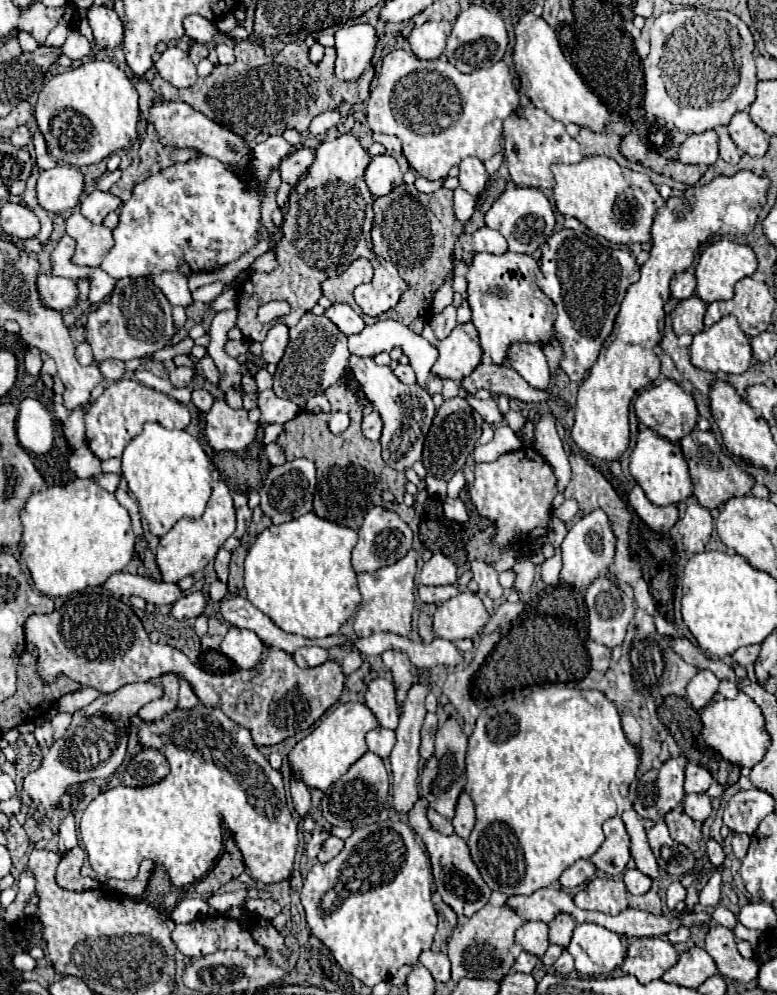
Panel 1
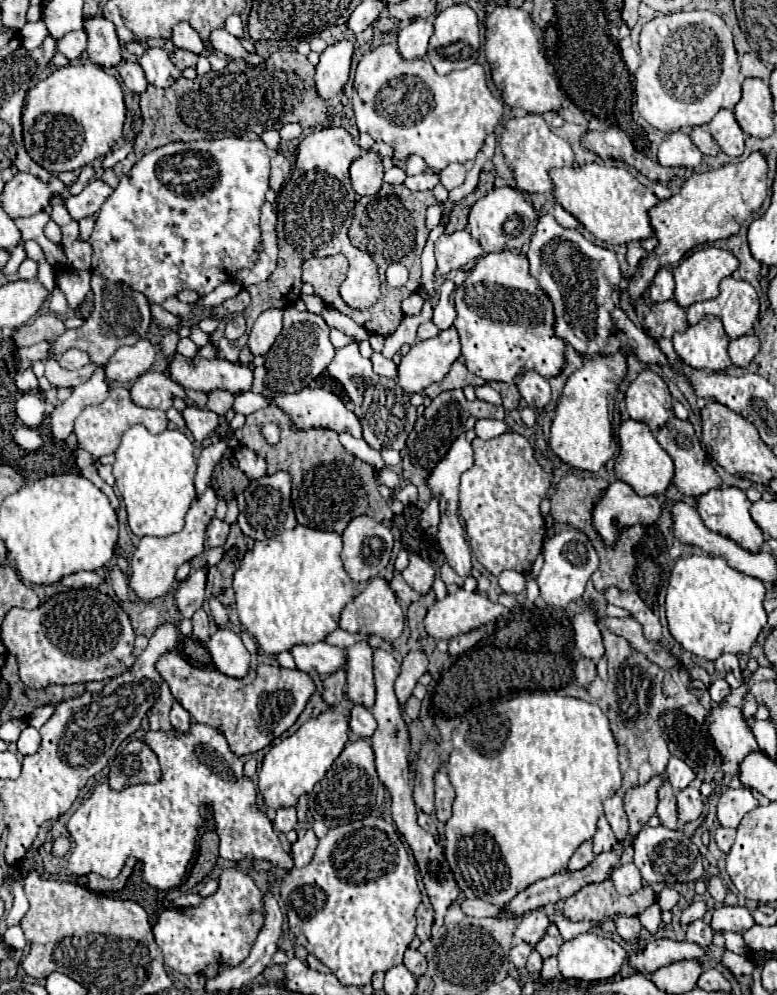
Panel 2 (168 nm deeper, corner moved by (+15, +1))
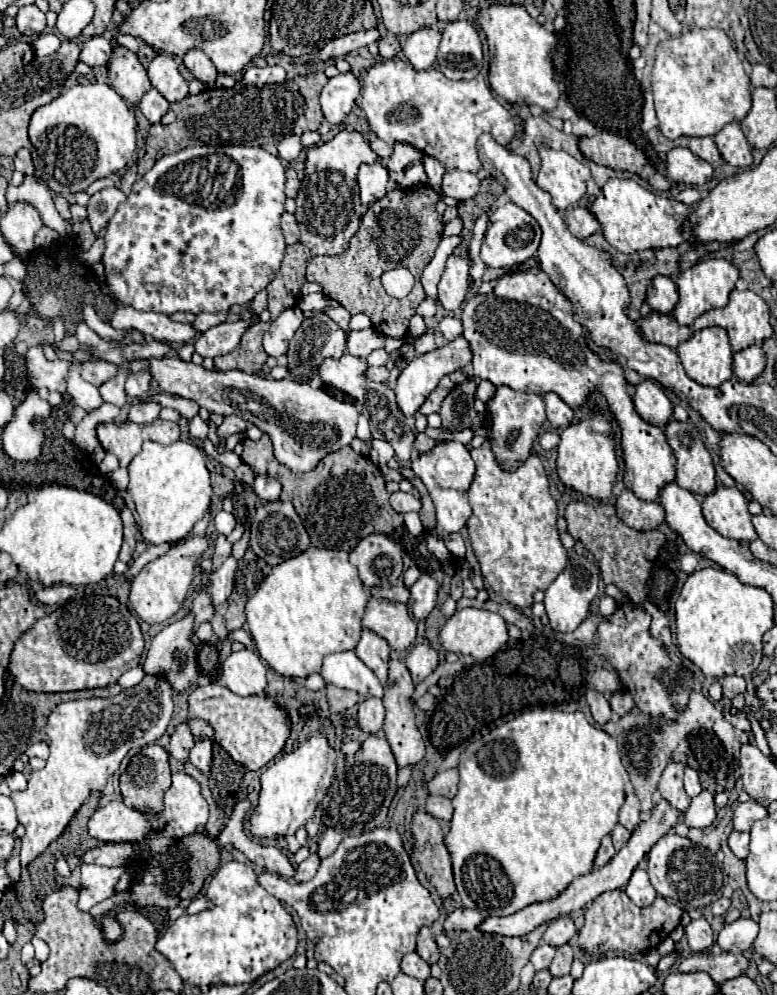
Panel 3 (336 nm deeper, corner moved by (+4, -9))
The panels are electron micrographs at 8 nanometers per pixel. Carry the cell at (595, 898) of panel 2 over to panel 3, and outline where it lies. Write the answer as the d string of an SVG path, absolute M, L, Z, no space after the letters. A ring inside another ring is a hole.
M612 890L600 894L584 912L584 926L580 928L580 948L588 954L600 954L608 950L618 952L648 952L648 948L656 948L680 922L682 908L658 896L652 906L638 908L622 890Z

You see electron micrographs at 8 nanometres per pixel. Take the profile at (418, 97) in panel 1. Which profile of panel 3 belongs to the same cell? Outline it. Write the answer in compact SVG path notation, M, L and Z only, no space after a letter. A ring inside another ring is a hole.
M400 58L374 64L366 72L358 106L366 112L370 130L380 140L390 146L410 144L422 154L436 158L446 172L478 172L482 168L476 154L480 134L492 134L502 146L516 134L512 114L492 96L482 74L472 80L448 80L440 70L414 70L410 62Z

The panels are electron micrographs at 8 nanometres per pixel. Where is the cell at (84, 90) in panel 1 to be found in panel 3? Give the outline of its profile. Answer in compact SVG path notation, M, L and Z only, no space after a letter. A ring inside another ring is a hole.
M76 84L50 104L40 106L30 120L32 160L36 174L56 194L68 196L94 180L122 170L136 150L136 118L130 106L108 84Z

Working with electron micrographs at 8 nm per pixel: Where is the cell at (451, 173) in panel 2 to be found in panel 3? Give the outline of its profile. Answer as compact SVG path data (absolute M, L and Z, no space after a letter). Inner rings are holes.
M452 170L444 174L442 190L446 196L456 198L458 202L474 198L480 188L480 180L472 172L462 172L462 170Z

